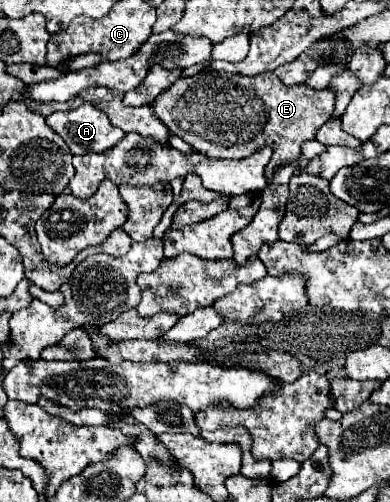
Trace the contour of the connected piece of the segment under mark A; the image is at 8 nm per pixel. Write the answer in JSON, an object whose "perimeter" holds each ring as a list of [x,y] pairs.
{"perimeter":[[[81,104],[69,112],[53,112],[47,124],[65,140],[71,154],[103,152],[113,148],[125,132],[115,128],[107,114],[93,104]]]}

